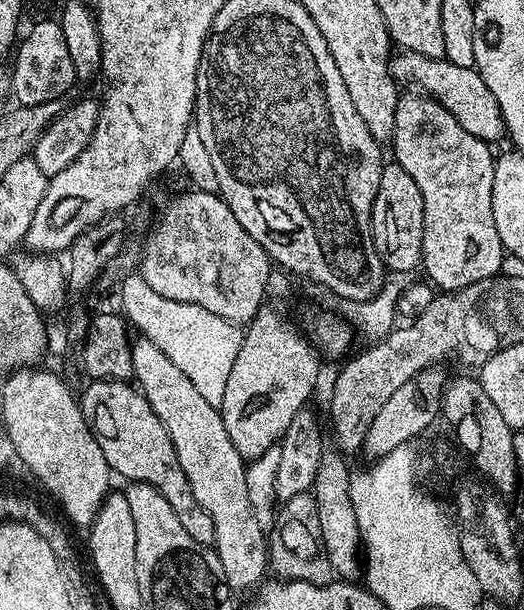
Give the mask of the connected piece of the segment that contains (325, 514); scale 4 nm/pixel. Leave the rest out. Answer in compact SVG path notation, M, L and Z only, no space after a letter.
M324 449L320 463L317 464L317 476L311 485L310 493L315 497L317 517L321 524L321 540L325 544L325 552L329 556L332 571L340 579L355 580L361 574L361 539L357 512L353 512L353 496L351 495L352 467L347 467L348 459L338 449Z

